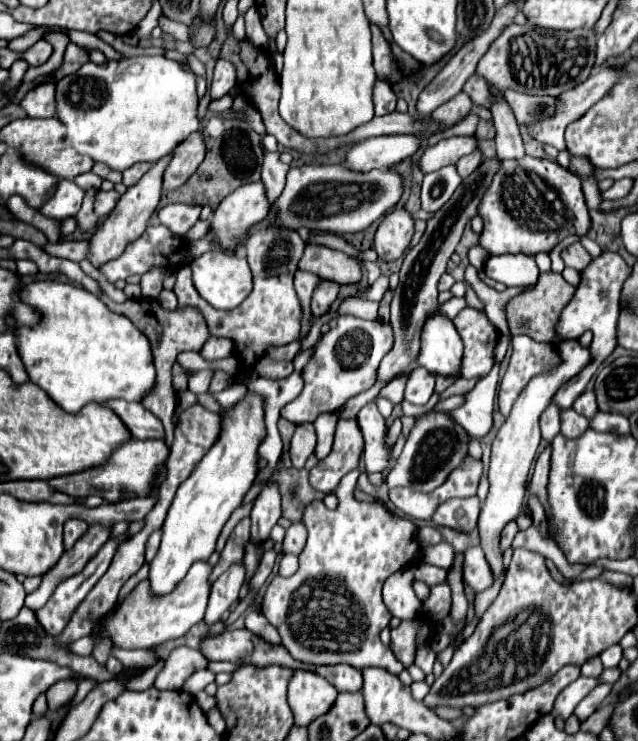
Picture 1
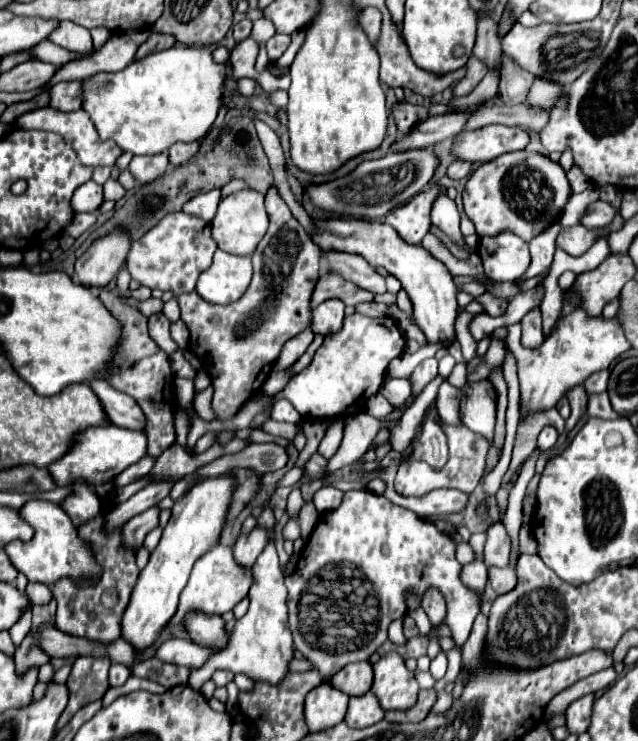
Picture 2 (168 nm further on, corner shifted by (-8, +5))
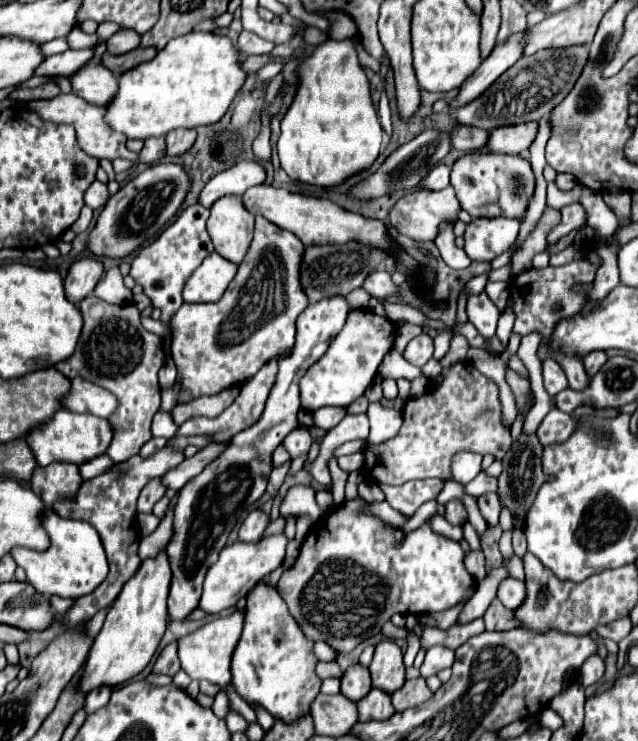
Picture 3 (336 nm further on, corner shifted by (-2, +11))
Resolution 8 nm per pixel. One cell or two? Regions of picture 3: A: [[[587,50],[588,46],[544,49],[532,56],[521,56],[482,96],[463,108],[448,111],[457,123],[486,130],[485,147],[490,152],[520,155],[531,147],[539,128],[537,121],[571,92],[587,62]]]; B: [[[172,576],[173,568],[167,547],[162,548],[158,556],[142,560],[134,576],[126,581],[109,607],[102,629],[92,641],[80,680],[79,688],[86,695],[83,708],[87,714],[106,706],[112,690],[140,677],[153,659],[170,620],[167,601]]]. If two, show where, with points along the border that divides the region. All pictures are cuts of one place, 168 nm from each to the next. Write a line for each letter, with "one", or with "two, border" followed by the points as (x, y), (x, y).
A: two, border (536, 121), (507, 123), (486, 130)
B: two, border (113, 688), (107, 684), (98, 685), (87, 695)

